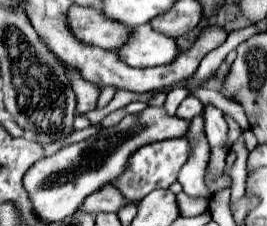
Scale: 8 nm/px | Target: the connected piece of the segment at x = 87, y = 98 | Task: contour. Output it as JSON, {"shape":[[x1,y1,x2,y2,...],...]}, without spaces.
{"shape":[[68,70,66,74,68,74,68,78,70,78,70,82,72,82,72,88,74,88,74,92,76,92,76,98,78,98,78,108,76,108,78,114,86,114,86,112,94,110,100,90,98,90,94,84,82,80,80,74,76,74,74,70]]}

